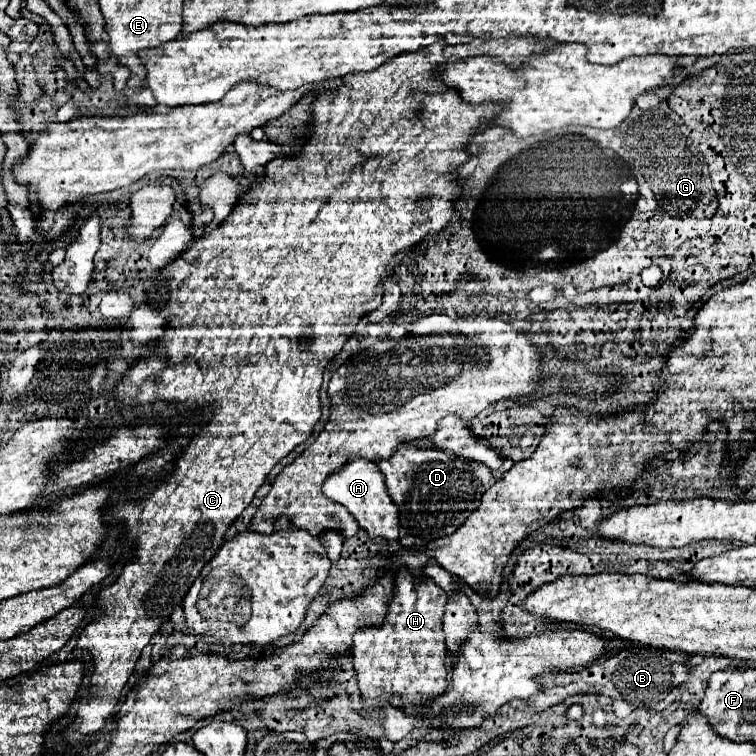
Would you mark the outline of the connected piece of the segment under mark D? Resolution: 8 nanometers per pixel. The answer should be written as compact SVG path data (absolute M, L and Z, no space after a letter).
M401 443L389 459L379 459L377 465L385 475L389 497L399 507L401 527L423 541L451 535L479 507L481 495L491 487L487 485L481 493L477 493L473 483L479 483L477 479L483 481L483 475L493 475L493 471L481 463L439 449L419 449L409 443Z

